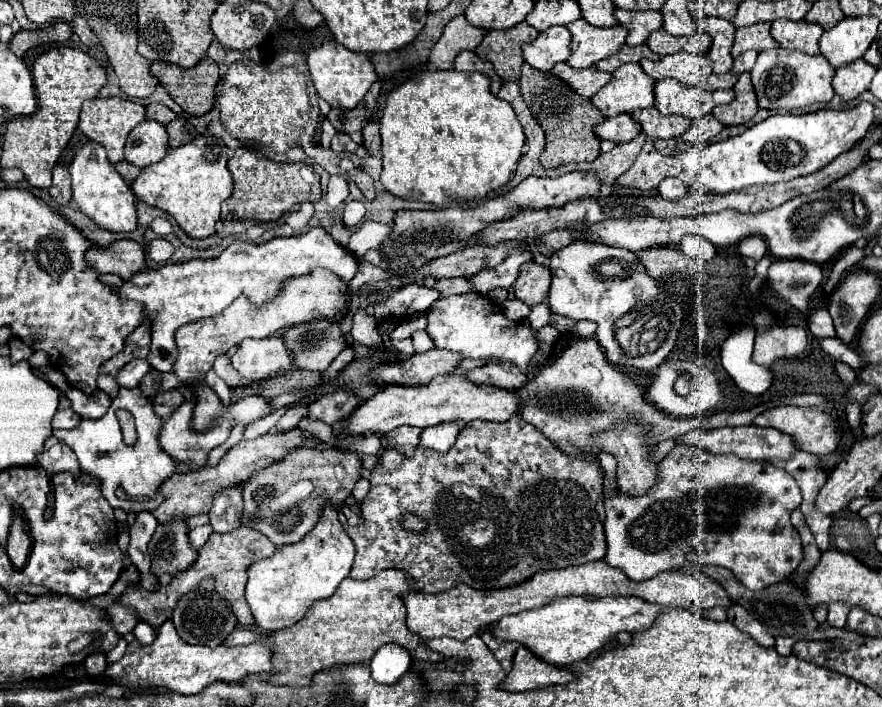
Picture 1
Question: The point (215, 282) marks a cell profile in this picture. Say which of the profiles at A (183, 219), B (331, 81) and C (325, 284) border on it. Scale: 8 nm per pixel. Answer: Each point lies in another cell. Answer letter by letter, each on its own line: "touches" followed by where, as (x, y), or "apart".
A: apart
B: apart
C: touches (251, 305)

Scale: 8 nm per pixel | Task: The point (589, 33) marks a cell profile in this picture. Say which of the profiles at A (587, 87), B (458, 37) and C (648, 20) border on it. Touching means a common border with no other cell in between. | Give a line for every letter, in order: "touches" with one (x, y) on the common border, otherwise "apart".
A: touches (578, 68)
B: apart
C: touches (624, 29)

